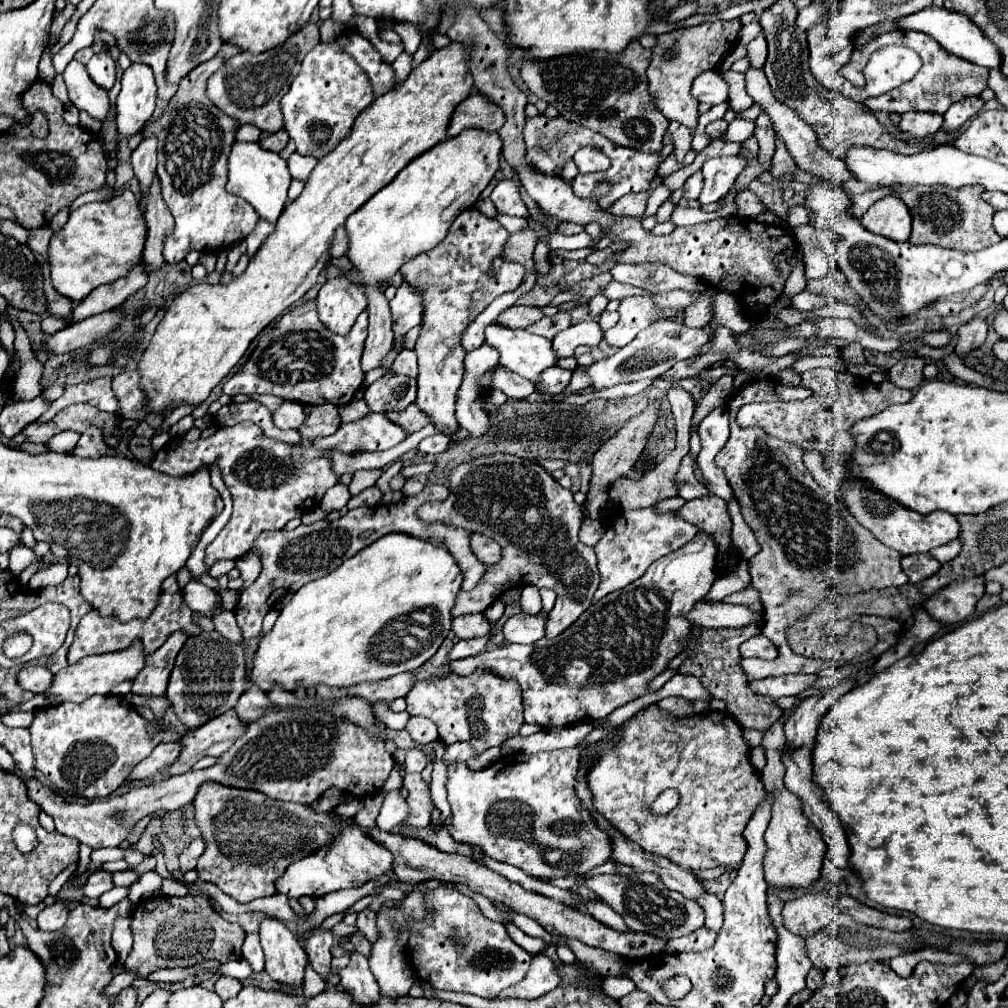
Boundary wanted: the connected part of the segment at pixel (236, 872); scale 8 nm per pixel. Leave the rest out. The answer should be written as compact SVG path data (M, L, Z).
M215 782L201 786L201 794L197 794L197 800L193 800L193 804L195 804L195 820L201 830L201 838L205 842L205 850L197 862L199 880L213 882L227 896L231 896L241 904L247 904L255 898L277 894L275 882L283 876L285 868L291 862L317 852L319 848L327 848L333 842L333 834L339 824L333 816L329 818L329 814L315 812L309 806L271 800L265 794L257 794L253 790L215 786Z

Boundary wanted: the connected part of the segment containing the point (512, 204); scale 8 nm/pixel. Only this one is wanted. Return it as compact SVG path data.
M499 180L499 184L495 186L495 190L491 194L491 200L495 202L497 210L503 214L519 216L519 218L529 216L529 210L525 206L525 202L521 200L517 184L513 180Z

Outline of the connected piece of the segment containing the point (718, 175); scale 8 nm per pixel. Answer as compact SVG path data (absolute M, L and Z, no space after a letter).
M743 154L707 160L701 168L702 175L705 177L705 186L699 196L699 202L711 204L721 200L731 190L735 178L741 174L745 166L747 166L747 158Z

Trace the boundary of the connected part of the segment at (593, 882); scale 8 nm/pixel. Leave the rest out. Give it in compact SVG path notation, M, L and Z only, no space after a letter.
M603 874L603 876L585 876L585 888L597 898L607 902L621 918L629 930L655 934L659 938L671 940L699 930L705 922L703 908L695 902L669 890L655 874Z

